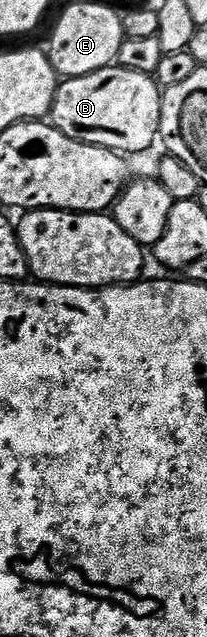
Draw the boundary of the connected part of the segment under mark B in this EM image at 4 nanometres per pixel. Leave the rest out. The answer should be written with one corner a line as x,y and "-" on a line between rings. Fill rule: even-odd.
113,64
98,72
90,72
86,76
63,79
57,85
50,121
58,127
70,140
78,140
86,144
94,144
102,148
117,150
119,154
133,156
157,145
160,136
160,99
161,87
156,85
153,75
142,72
130,72
130,68

